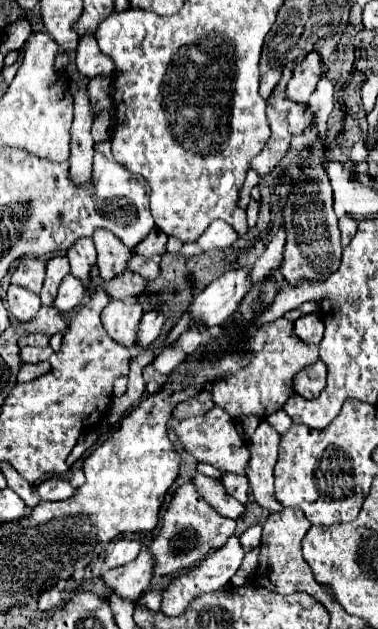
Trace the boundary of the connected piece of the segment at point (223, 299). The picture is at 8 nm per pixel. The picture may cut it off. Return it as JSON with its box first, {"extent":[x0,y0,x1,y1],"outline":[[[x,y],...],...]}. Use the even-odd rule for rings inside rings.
{"extent":[190,269,252,327],"outline":[[[244,269],[226,271],[214,279],[190,305],[194,323],[208,327],[222,325],[240,305],[244,295],[252,289],[252,279]]]}

